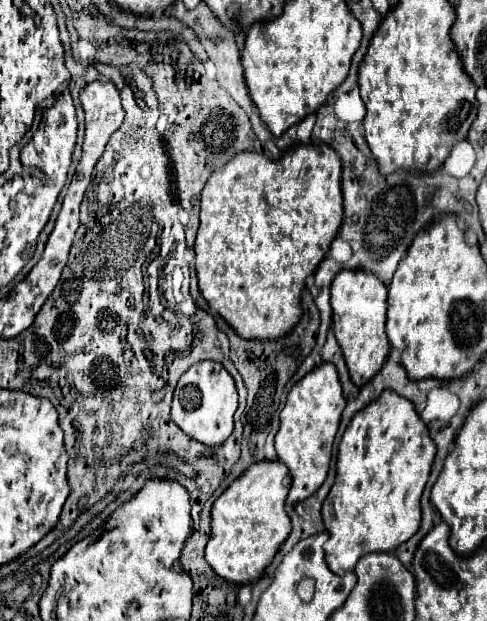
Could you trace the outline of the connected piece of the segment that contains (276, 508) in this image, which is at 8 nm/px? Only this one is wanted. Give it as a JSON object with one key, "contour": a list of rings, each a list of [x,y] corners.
{"contour":[[[279,460],[253,462],[213,504],[211,536],[205,546],[205,560],[235,584],[257,582],[271,564],[279,546],[291,532],[289,516],[285,514],[285,498],[291,488],[291,474]]]}

